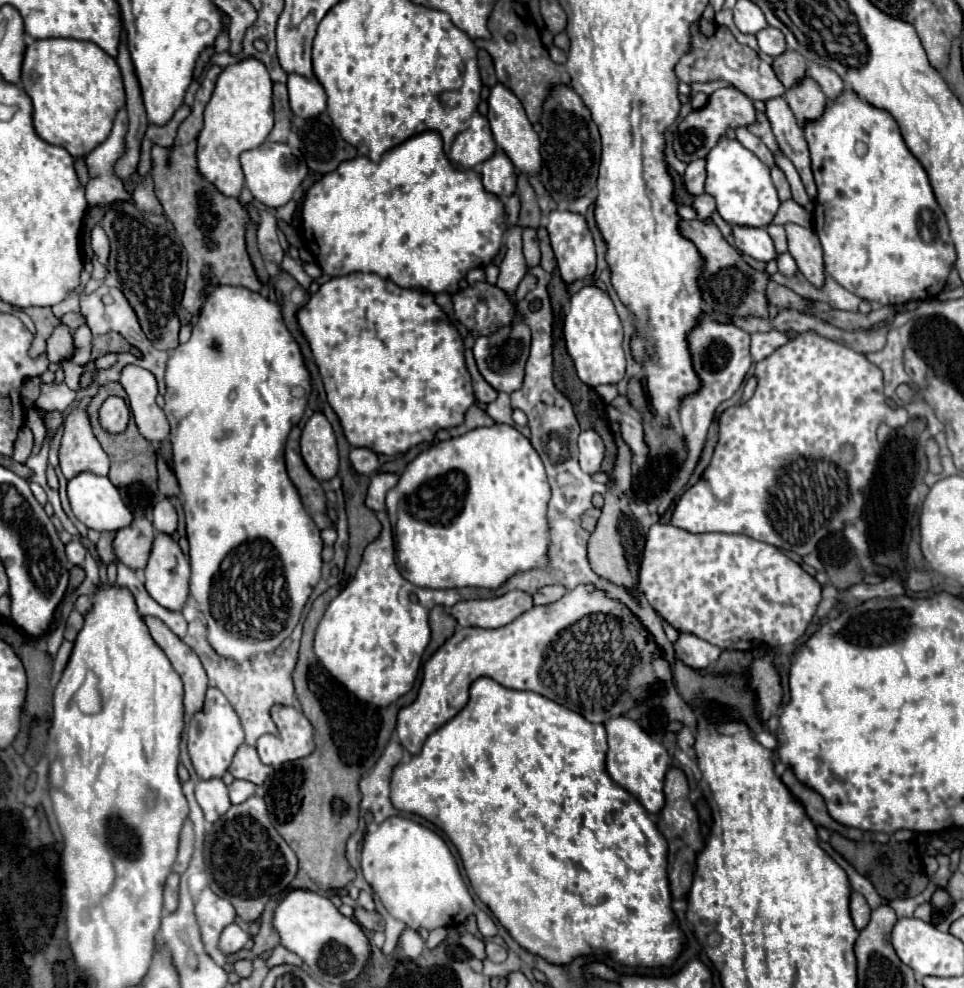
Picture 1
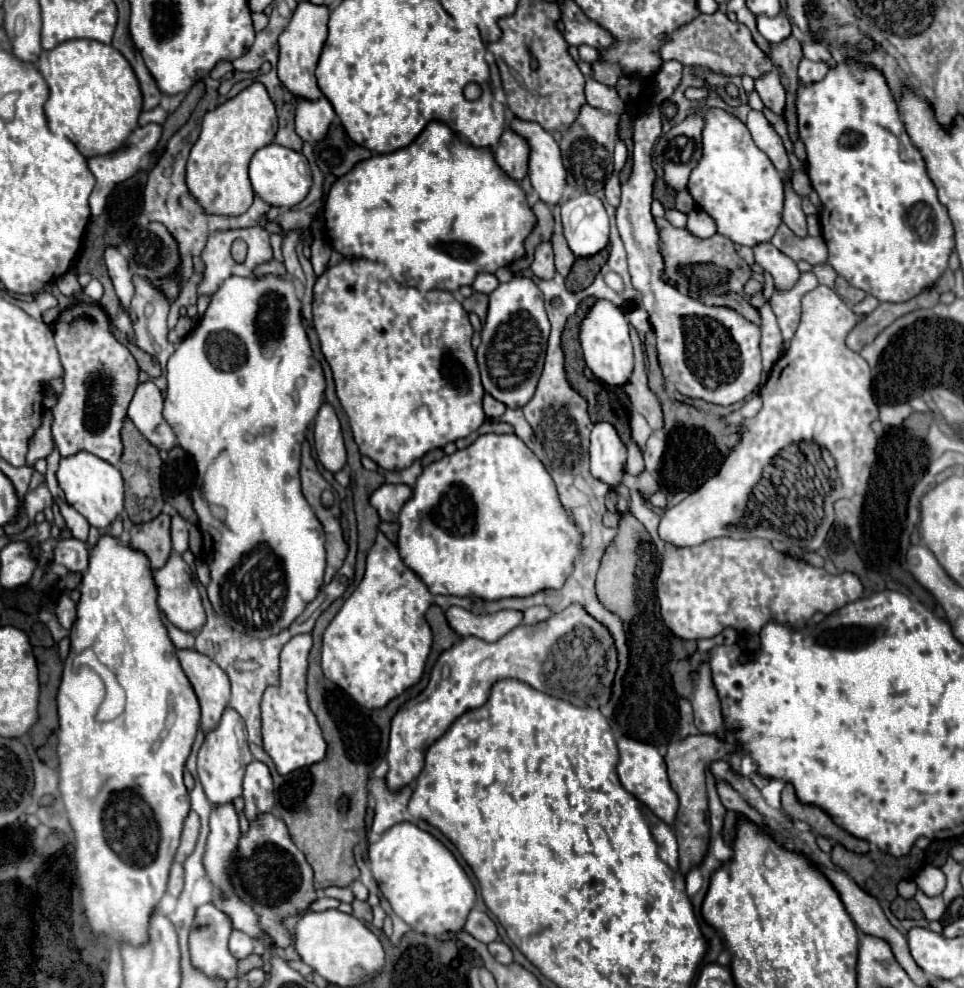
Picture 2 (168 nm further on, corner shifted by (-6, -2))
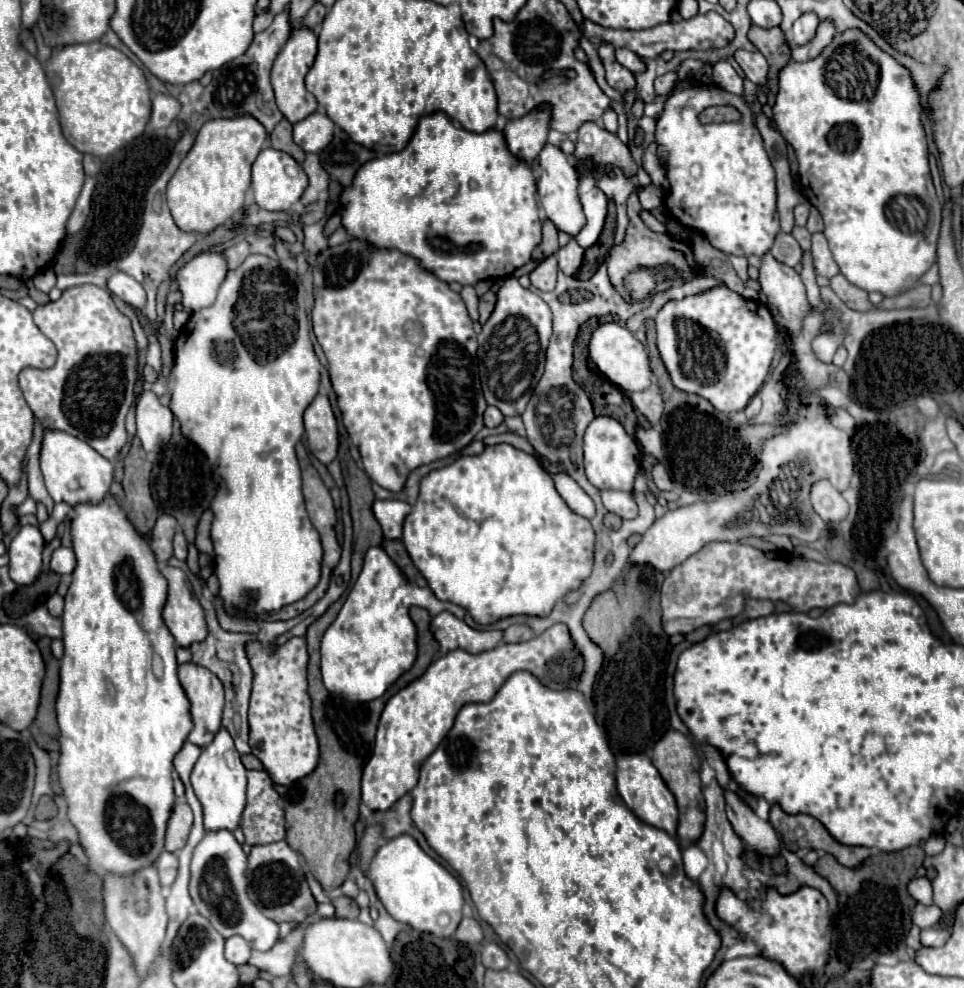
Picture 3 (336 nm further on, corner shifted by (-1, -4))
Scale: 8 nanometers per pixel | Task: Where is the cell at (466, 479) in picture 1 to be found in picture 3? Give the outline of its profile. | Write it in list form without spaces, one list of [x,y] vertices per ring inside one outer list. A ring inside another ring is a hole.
[[[498,444],[498,446],[486,446],[486,450],[482,454],[476,456],[462,456],[456,462],[432,470],[428,476],[424,476],[420,480],[420,494],[418,500],[414,504],[414,510],[406,516],[404,520],[404,532],[402,532],[402,542],[414,562],[414,566],[420,570],[420,574],[426,578],[428,586],[432,588],[432,592],[440,598],[440,600],[448,600],[454,602],[462,608],[466,608],[472,618],[478,624],[490,624],[496,622],[504,616],[514,616],[514,614],[536,614],[536,616],[548,616],[550,610],[554,608],[554,604],[568,592],[580,586],[580,582],[584,578],[588,578],[588,574],[592,572],[592,550],[594,550],[594,530],[590,526],[588,518],[582,518],[578,514],[574,514],[566,502],[560,498],[560,494],[554,488],[554,482],[550,478],[548,472],[544,472],[540,468],[540,464],[536,462],[536,458],[532,454],[526,454],[522,450],[516,450],[510,444]]]

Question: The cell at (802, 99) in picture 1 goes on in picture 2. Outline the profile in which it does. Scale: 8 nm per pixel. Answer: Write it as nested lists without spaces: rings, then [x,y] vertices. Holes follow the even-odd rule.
[[[803,58],[799,64],[799,80],[803,84],[805,82],[817,82],[827,74],[827,70],[829,70],[827,62],[813,62],[813,60]]]

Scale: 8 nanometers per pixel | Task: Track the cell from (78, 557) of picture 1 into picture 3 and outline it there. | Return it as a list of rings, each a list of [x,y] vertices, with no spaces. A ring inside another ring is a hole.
[[[56,548],[52,552],[52,560],[50,560],[50,568],[59,575],[72,574],[76,568],[76,554],[72,548]]]

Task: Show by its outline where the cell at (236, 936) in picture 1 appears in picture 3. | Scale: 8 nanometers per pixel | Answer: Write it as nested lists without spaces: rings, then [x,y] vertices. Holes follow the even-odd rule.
[[[230,936],[226,940],[226,960],[240,966],[240,964],[246,964],[248,958],[250,958],[250,952],[252,948],[248,946],[248,942],[242,938],[242,936]]]

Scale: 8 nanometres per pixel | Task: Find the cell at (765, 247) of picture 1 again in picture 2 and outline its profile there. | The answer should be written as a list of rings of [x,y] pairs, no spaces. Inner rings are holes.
[[[765,242],[765,244],[759,244],[753,248],[755,252],[755,262],[773,276],[773,282],[775,282],[775,290],[779,292],[787,292],[791,290],[797,280],[799,280],[799,268],[797,264],[785,256],[783,252],[779,252],[773,244]]]

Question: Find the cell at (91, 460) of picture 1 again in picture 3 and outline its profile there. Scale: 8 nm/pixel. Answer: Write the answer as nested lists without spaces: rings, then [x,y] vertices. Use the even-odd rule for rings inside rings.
[[[84,284],[64,290],[62,298],[34,310],[36,326],[54,342],[58,360],[50,370],[26,368],[20,388],[46,430],[68,432],[114,460],[128,442],[124,428],[132,404],[138,350],[130,320],[116,308],[106,288]]]

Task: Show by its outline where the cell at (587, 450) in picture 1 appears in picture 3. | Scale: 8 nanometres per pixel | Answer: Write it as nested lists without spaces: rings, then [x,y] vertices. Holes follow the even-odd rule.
[[[608,416],[594,418],[584,434],[584,466],[588,480],[598,488],[612,488],[612,490],[624,490],[632,492],[634,476],[640,468],[640,450],[632,436],[628,436],[620,422]]]

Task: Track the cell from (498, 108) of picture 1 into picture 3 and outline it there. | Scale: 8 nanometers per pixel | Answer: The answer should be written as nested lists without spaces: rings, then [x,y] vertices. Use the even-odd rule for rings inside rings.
[[[544,144],[544,148],[538,154],[538,166],[540,166],[540,176],[536,180],[536,190],[538,190],[538,202],[546,216],[556,224],[558,230],[576,236],[580,228],[584,226],[584,214],[580,210],[580,200],[578,200],[578,180],[576,180],[576,170],[570,166],[562,150],[554,144]]]

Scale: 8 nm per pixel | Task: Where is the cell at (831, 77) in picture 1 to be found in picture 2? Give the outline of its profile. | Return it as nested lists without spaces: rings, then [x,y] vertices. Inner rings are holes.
[[[817,42],[803,44],[803,56],[809,58],[809,60],[825,60],[829,66],[835,66],[829,50],[823,44],[817,44]]]

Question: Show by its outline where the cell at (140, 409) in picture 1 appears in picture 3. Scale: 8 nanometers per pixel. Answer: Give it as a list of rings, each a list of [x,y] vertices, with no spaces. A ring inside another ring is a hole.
[[[142,392],[136,406],[136,434],[146,452],[168,444],[172,436],[174,416],[168,406],[162,406],[154,392]]]

